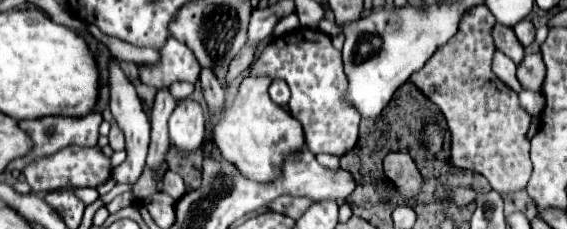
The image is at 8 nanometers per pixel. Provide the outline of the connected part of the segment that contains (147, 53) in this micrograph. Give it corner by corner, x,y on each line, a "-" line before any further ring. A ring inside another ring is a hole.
89,24
87,26
87,30
97,40
104,43
119,61
123,60
133,63
154,62
160,57
160,52
158,49
130,45
101,32
97,26
93,26
93,24

